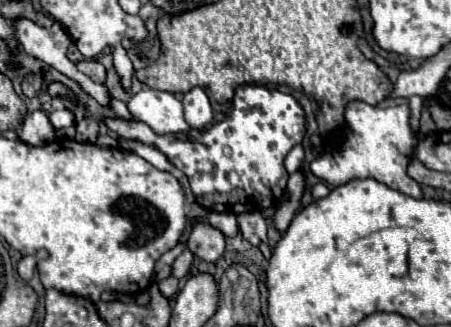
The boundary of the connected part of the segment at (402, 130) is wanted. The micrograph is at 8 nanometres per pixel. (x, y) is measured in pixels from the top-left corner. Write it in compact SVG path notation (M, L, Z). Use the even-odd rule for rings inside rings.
M349 102L345 110L347 130L341 140L335 140L327 146L327 152L311 162L311 172L321 180L329 182L329 186L341 186L349 180L365 180L373 178L383 182L385 186L403 192L411 198L421 196L421 188L415 180L407 176L409 156L413 154L413 146L417 136L409 128L409 106L399 104L393 108L377 108L365 102Z

